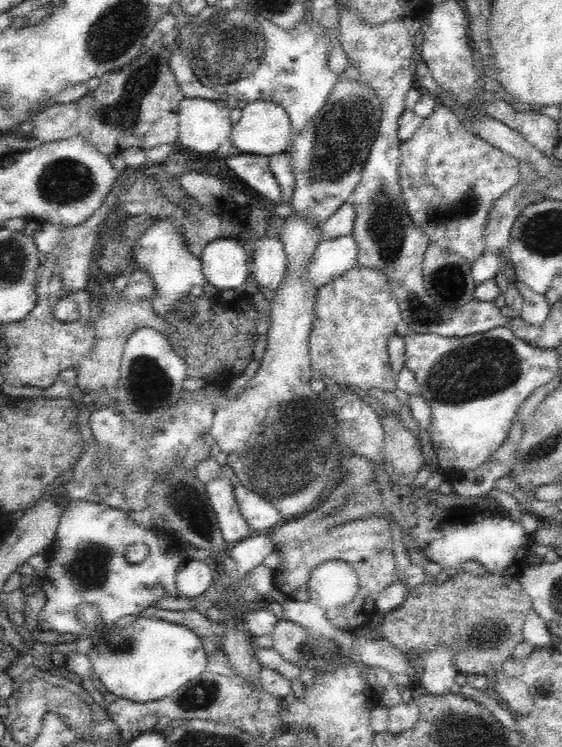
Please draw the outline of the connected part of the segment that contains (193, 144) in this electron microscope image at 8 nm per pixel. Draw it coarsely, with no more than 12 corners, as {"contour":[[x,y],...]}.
{"contour":[[184,97],[178,145],[216,152],[230,138],[229,102]]}

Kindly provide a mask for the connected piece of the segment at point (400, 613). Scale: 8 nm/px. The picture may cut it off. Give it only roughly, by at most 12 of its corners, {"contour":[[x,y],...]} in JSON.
{"contour":[[462,571],[380,616],[405,655],[501,672],[533,609],[518,576]]}

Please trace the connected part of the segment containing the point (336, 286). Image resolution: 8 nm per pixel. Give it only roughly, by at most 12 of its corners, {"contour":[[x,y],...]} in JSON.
{"contour":[[354,264],[321,286],[312,372],[395,387],[402,320],[385,270]]}

